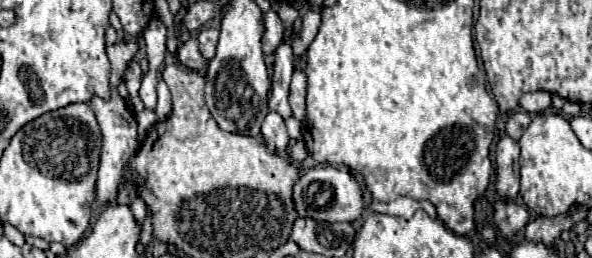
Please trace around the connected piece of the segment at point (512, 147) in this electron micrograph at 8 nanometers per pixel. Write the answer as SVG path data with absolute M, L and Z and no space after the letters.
M509 135L497 145L497 193L507 201L519 195L519 145Z

